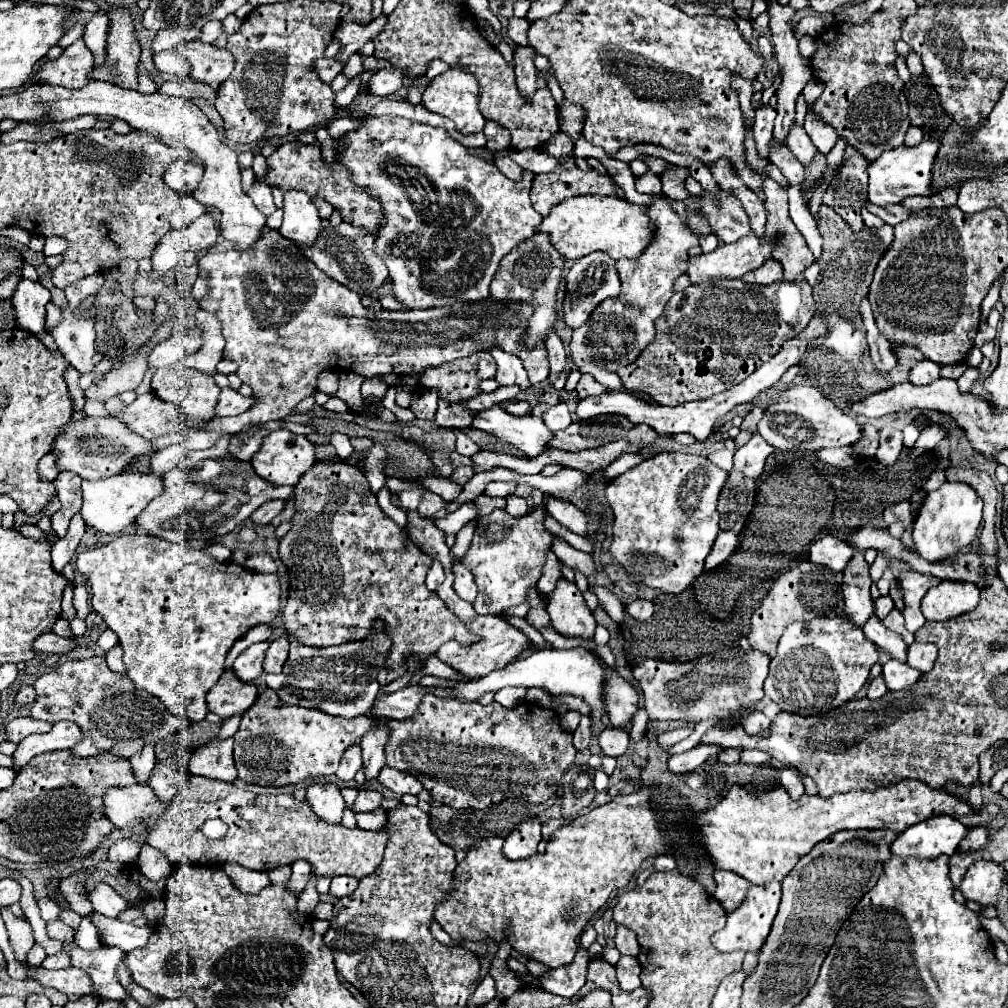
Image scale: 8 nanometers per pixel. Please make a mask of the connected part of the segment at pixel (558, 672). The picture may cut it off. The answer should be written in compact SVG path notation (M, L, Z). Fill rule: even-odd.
M572 648L572 650L534 650L526 658L518 658L506 668L500 668L496 672L490 672L482 678L472 680L460 680L458 686L444 688L448 694L452 694L460 702L476 702L486 692L498 692L506 686L522 686L522 688L542 688L550 694L572 694L582 698L592 708L592 722L602 722L602 716L606 714L604 708L604 688L606 688L606 668L598 660L596 654L588 652L586 648Z

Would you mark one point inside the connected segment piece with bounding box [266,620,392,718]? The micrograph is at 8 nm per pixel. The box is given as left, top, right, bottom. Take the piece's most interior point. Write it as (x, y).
(341, 680)

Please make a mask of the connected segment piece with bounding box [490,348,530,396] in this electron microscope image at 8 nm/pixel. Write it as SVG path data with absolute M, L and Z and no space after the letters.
M492 348L490 354L498 364L498 374L496 374L498 384L500 386L518 384L522 388L518 396L524 396L526 390L530 388L530 382L528 382L528 376L524 372L524 362L520 360L520 356L512 356L510 352L504 352L502 348Z

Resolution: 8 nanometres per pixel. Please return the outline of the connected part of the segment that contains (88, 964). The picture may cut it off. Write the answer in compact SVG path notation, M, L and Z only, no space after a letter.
M102 946L94 952L84 952L82 948L72 950L72 966L82 968L94 982L94 994L100 998L124 1000L128 998L126 990L116 978L116 968L126 954L120 948Z

